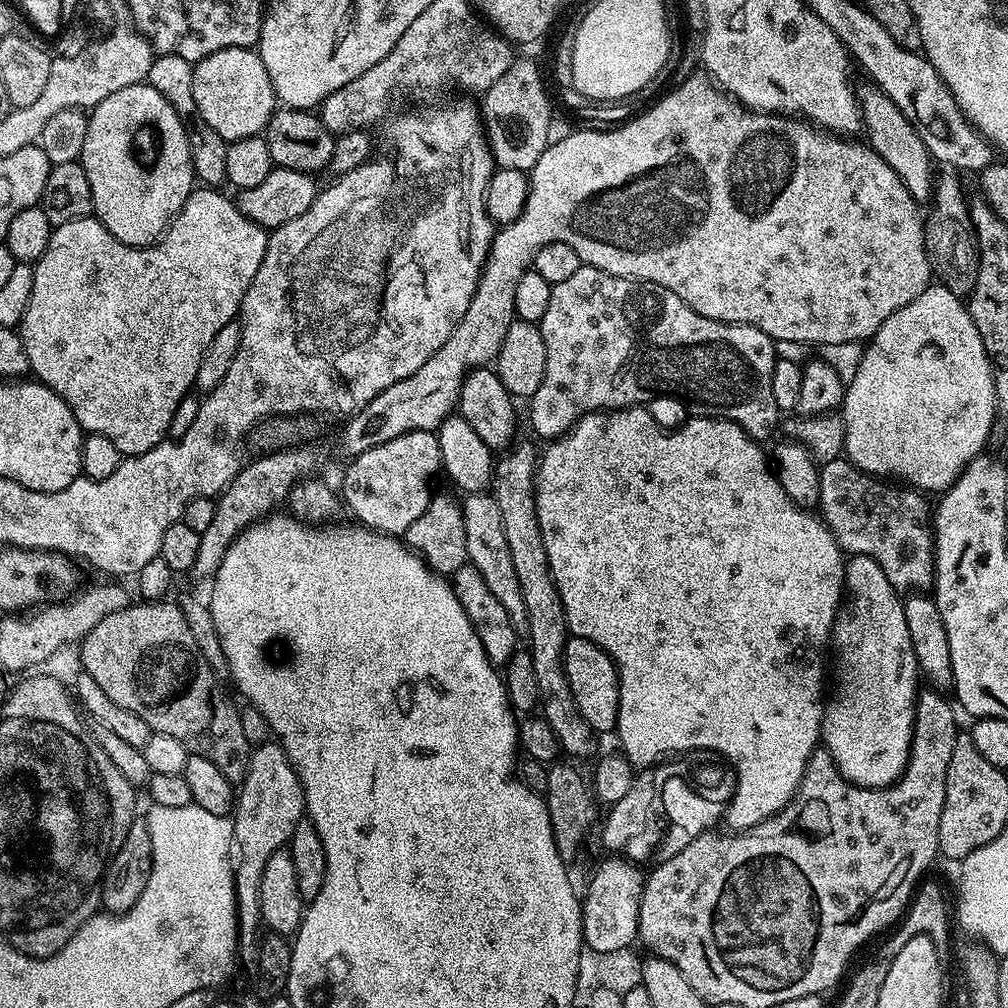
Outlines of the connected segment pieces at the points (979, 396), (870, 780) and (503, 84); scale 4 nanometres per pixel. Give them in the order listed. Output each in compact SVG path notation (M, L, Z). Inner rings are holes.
M929 286L922 294L918 294L918 298L914 298L914 302L890 314L890 318L886 318L886 322L882 322L882 326L878 326L878 330L867 341L862 366L858 366L858 374L854 374L854 378L846 385L842 415L846 426L843 455L855 468L860 468L872 476L903 482L924 494L942 494L946 491L967 470L968 463L985 451L984 443L987 442L988 435L993 435L993 424L998 419L992 364L988 361L986 346L982 346L982 337L974 327L974 318L970 318L967 303L948 288Z
M853 555L844 565L844 587L846 589L846 599L841 603L840 610L836 614L836 621L832 627L832 638L830 641L831 651L836 651L836 689L831 689L830 699L824 706L824 717L820 723L820 739L823 747L828 749L830 758L834 758L836 769L847 778L851 784L857 784L863 788L886 788L890 784L895 784L904 773L904 767L908 764L908 755L912 749L912 731L916 729L916 702L918 699L918 687L916 683L921 683L922 673L920 663L914 654L914 642L910 642L910 630L906 630L906 614L904 613L904 600L899 596L897 585L886 578L882 566L874 562L874 558L869 556Z
M517 59L510 70L506 70L506 74L502 74L502 78L483 93L482 100L482 123L495 167L531 173L538 158L542 158L548 148L546 130L550 130L550 122L554 118L539 70L528 60ZM515 124L520 128L512 128Z

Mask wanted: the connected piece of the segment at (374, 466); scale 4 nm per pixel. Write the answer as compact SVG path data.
M407 432L374 446L351 461L344 472L342 500L363 527L399 537L432 501L432 479L441 471L436 432Z

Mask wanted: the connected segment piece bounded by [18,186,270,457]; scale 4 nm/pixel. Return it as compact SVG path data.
M212 186L193 187L186 202L169 224L168 231L156 243L147 244L144 248L135 248L114 238L114 234L110 234L110 230L106 230L104 223L97 220L95 215L55 225L46 246L46 254L42 254L42 258L34 265L34 290L30 294L30 306L26 306L24 320L18 325L31 375L50 390L54 390L54 394L62 397L85 433L97 432L110 438L110 442L114 442L114 446L118 446L118 450L125 457L140 456L169 435L178 402L182 402L182 398L193 391L198 366L202 363L202 354L206 354L206 346L210 346L214 334L218 334L222 326L237 319L246 290L250 282L254 282L258 266L262 266L269 235L269 229L242 214L239 203L233 197L231 200L230 197L223 196L220 190Z

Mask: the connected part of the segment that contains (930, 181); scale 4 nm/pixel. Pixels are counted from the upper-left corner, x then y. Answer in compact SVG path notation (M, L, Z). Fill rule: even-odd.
M865 83L865 88L859 93L862 109L862 124L868 128L867 139L870 147L902 178L906 190L915 198L917 204L924 206L929 203L934 192L934 171L926 146L920 141L918 130L914 130L912 123L888 100L888 95L880 91L875 84ZM932 167L932 168L931 168ZM928 200L928 201L927 201Z

